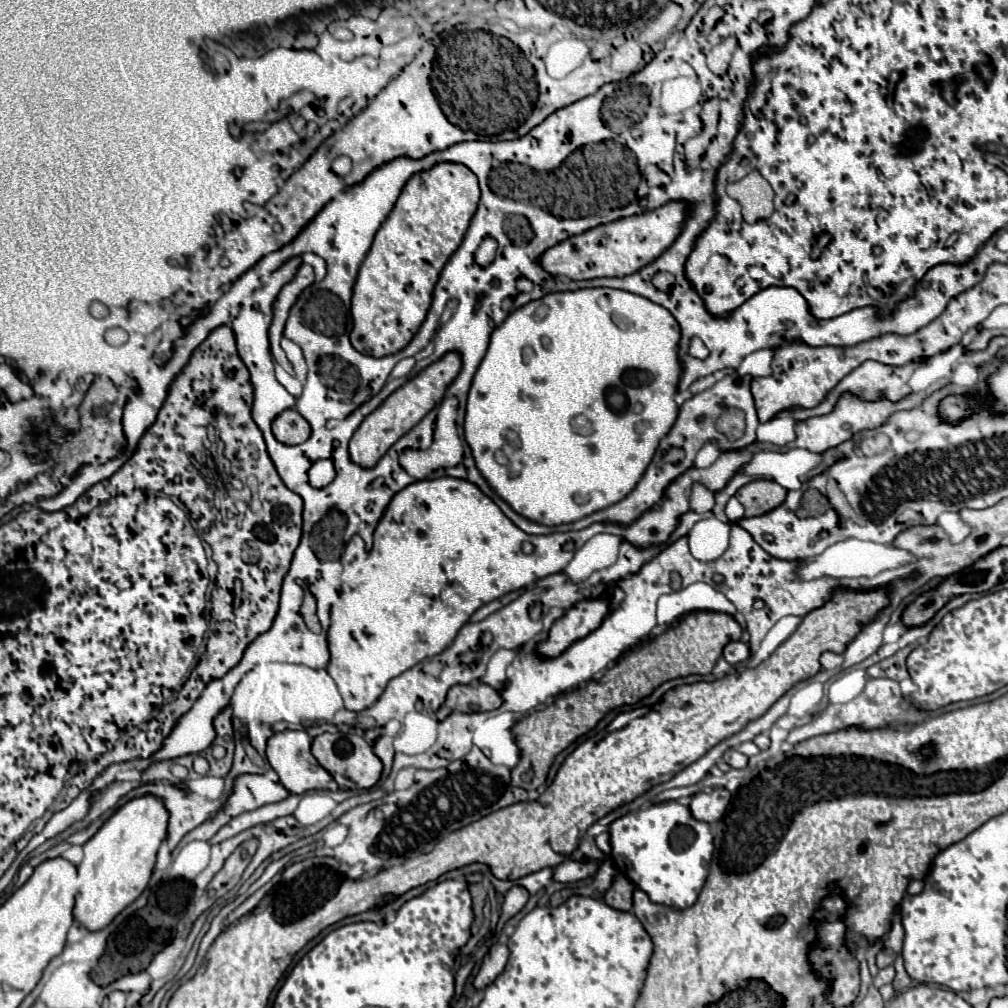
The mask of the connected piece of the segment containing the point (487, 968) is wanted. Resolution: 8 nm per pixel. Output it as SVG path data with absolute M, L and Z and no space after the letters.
M496 941L496 943L490 947L490 951L486 953L484 961L482 961L480 973L478 973L476 979L474 979L474 987L476 987L476 989L488 987L488 985L504 971L504 965L506 965L506 961L508 961L508 955L510 955L508 945Z

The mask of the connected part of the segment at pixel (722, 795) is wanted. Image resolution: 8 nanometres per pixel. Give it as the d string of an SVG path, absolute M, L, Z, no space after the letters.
M714 787L710 793L706 793L706 791L696 793L692 797L690 811L696 819L706 821L706 823L714 823L724 815L728 801L730 801L730 791L726 787Z

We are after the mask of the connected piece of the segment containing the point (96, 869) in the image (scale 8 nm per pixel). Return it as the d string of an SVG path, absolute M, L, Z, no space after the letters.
M156 795L134 797L124 803L100 829L84 843L84 859L78 865L78 895L74 917L90 931L104 929L122 909L140 897L150 881L156 853L166 837L170 813Z

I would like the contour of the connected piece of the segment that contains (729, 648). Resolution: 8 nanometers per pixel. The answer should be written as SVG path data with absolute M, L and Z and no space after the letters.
M732 641L724 647L724 659L730 663L730 665L736 665L740 661L746 661L750 655L750 649L746 643L742 641Z

